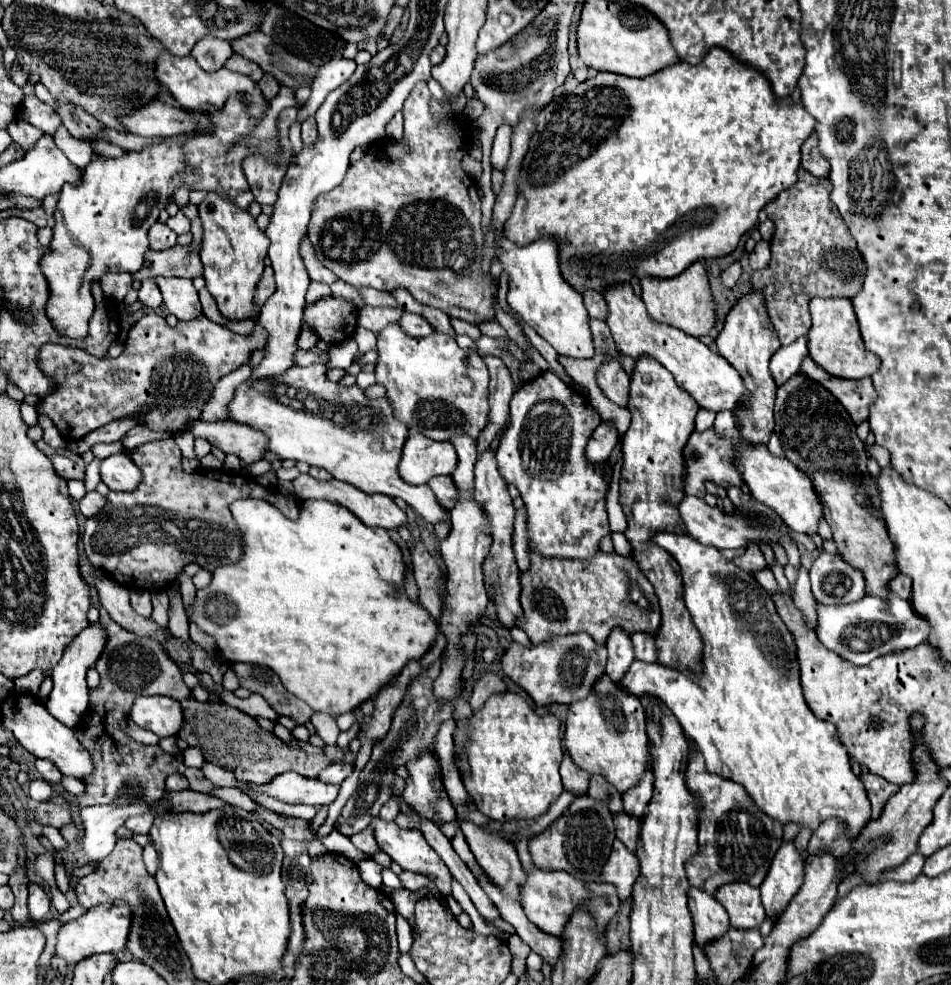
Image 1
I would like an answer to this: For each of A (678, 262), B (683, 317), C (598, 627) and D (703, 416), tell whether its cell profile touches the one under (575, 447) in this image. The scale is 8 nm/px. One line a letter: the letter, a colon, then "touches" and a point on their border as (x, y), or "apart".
A: apart
B: apart
C: touches (563, 557)
D: apart

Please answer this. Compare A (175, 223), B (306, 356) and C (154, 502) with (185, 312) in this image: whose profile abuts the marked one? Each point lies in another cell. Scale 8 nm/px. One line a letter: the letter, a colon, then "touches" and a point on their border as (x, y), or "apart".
A: apart
B: apart
C: apart

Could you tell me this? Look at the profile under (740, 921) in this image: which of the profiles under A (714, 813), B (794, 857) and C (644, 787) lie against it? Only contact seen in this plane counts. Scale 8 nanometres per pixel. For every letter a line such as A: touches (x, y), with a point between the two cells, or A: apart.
A: touches (735, 882)
B: touches (761, 901)
C: apart

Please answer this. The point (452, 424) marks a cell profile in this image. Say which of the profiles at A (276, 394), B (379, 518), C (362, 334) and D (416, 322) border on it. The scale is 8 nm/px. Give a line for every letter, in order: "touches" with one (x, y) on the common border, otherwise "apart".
A: touches (394, 414)
B: apart
C: touches (376, 342)
D: touches (409, 334)

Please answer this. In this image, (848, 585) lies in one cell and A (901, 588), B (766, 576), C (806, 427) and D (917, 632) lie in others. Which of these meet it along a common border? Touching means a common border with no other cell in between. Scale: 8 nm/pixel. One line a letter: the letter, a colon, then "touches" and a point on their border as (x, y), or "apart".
A: apart
B: apart
C: touches (855, 569)
D: touches (840, 604)

